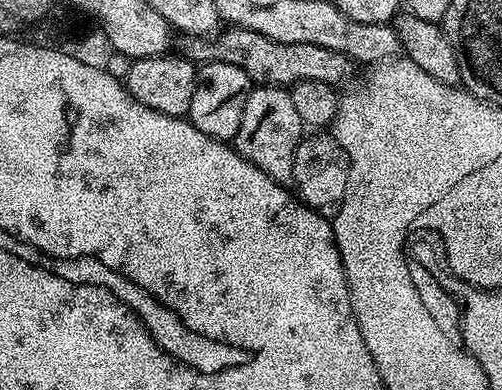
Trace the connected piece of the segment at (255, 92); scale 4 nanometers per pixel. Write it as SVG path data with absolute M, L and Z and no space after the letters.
M258 85L250 88L247 107L243 107L243 119L235 138L237 154L259 167L271 179L283 186L294 180L296 148L303 138L303 126L295 103L291 103L289 89L280 85Z

